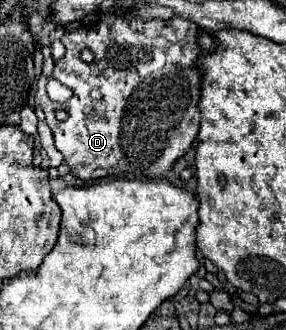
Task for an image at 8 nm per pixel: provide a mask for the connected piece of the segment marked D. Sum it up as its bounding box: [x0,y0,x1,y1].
[35,16,201,180]

